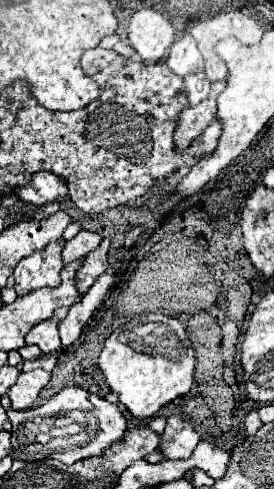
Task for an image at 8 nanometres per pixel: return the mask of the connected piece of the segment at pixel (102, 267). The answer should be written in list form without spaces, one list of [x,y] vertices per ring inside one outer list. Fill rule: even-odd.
[[[104,239],[102,245],[94,251],[94,253],[88,253],[84,257],[84,265],[82,269],[78,269],[76,273],[76,281],[78,281],[78,291],[84,293],[86,289],[92,287],[92,283],[110,269],[110,259],[108,259],[108,253],[110,253],[110,245],[112,241],[110,239]]]

